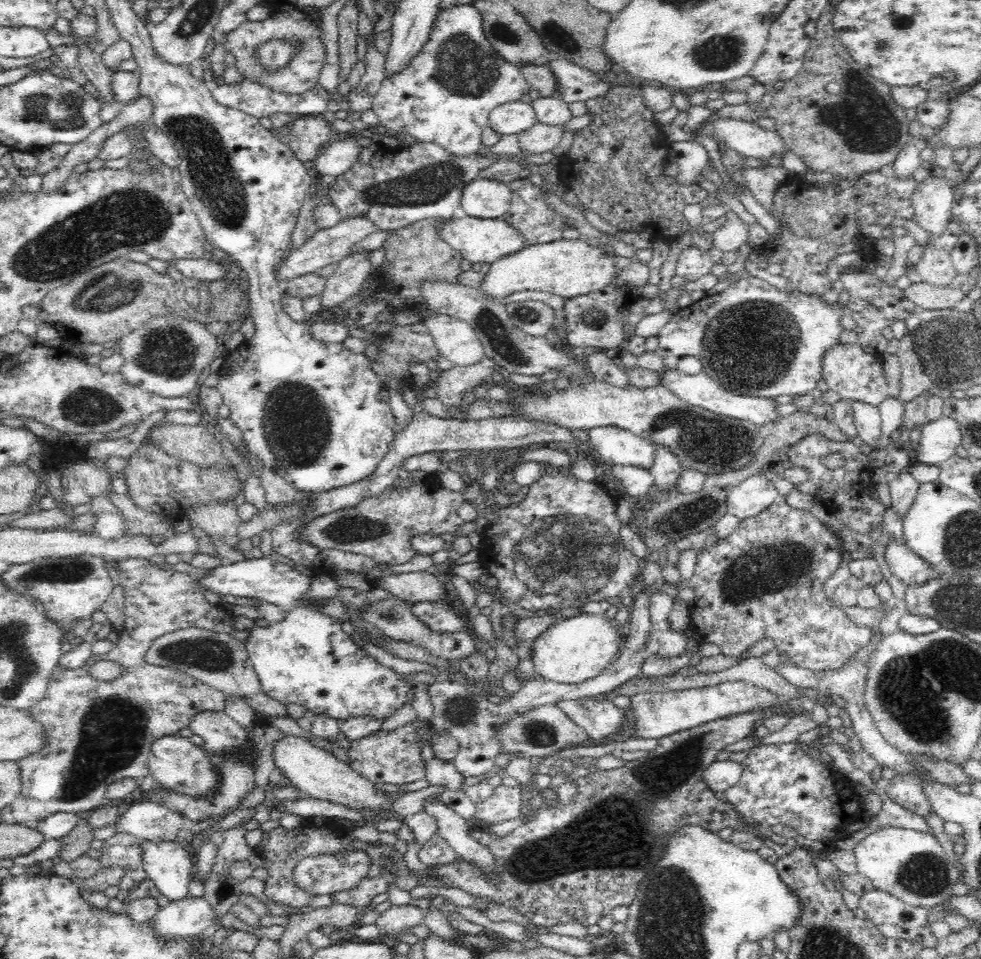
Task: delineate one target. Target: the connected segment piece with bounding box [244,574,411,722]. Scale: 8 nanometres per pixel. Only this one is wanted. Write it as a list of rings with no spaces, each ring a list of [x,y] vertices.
[[[311,575],[310,590],[306,595],[310,604],[295,606],[289,610],[277,623],[268,623],[266,626],[254,626],[249,630],[245,646],[248,657],[260,679],[261,692],[284,706],[299,704],[304,706],[310,716],[325,714],[334,720],[354,720],[358,716],[386,720],[396,710],[400,710],[410,696],[411,678],[384,667],[378,660],[374,660],[352,640],[350,635],[342,631],[341,622],[337,618],[326,616],[318,612],[315,606],[320,601],[325,601],[337,596],[340,585],[331,575]]]

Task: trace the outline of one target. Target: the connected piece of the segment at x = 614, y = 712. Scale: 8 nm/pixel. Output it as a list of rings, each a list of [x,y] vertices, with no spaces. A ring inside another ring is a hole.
[[[612,697],[578,698],[562,700],[558,707],[598,744],[620,731],[626,720],[623,710],[612,703]]]

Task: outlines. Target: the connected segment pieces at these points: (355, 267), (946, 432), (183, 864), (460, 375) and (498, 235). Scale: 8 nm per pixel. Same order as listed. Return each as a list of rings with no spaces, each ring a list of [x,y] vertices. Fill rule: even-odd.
[[[362,250],[348,254],[338,263],[334,273],[327,277],[325,289],[320,295],[320,310],[332,311],[332,308],[338,307],[370,282],[373,270],[368,259],[369,253]]]
[[[941,417],[922,427],[920,446],[912,460],[926,466],[941,466],[945,460],[955,454],[956,448],[961,444],[962,433],[958,422],[952,418]]]
[[[181,841],[170,842],[142,842],[142,866],[148,874],[148,879],[156,886],[156,889],[170,902],[188,898],[190,896],[188,886],[193,880],[192,857],[193,851]]]
[[[484,356],[478,364],[468,366],[454,366],[450,370],[442,371],[437,382],[431,383],[438,393],[438,399],[446,407],[458,407],[464,394],[492,375],[497,368],[497,363],[488,356]]]
[[[466,216],[444,219],[442,226],[438,228],[438,233],[448,245],[460,252],[463,258],[470,260],[474,264],[484,264],[484,262],[492,264],[492,262],[496,262],[496,260],[500,260],[504,256],[520,252],[526,246],[524,235],[502,218],[483,219]]]

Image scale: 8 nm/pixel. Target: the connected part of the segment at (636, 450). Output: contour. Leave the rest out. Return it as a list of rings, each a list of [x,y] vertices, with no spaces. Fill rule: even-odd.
[[[599,427],[589,431],[587,447],[606,468],[632,465],[650,470],[655,458],[655,445],[618,427]]]

